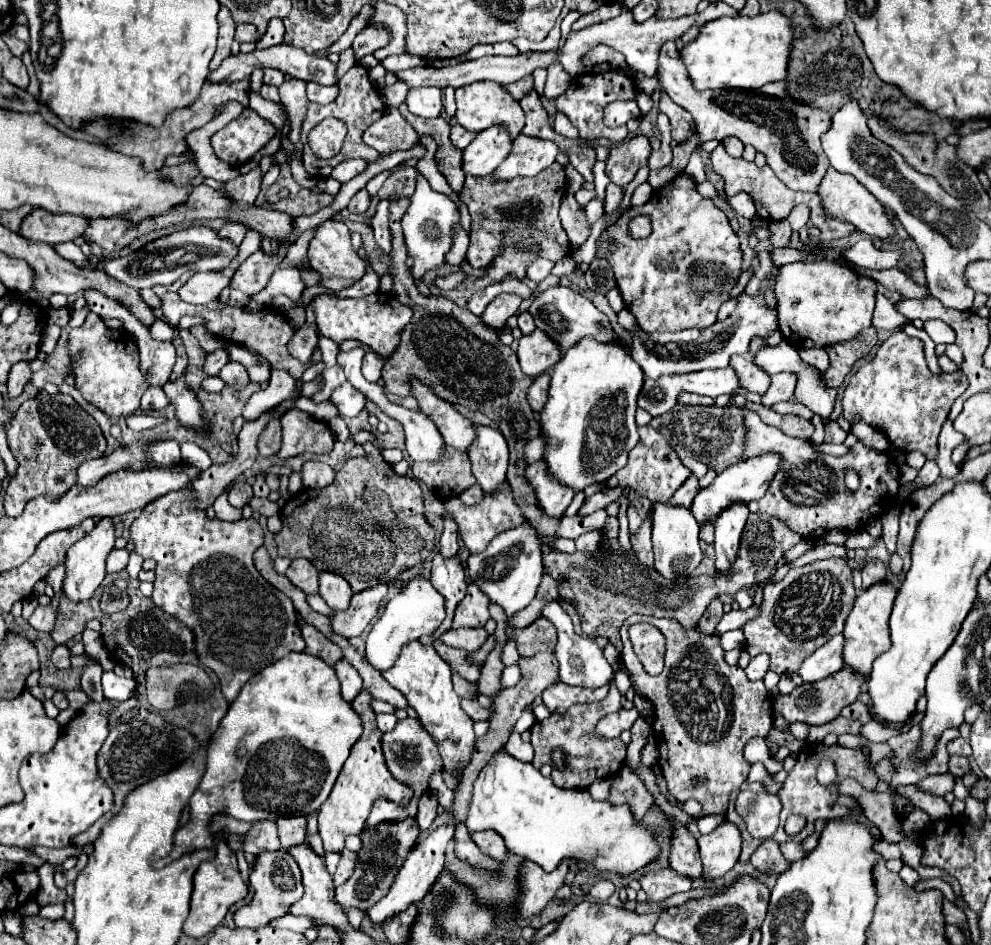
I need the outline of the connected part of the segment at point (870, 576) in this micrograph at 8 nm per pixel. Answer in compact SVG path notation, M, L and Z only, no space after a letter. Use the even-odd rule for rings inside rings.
M869 560L865 564L865 570L863 570L863 588L865 590L873 584L885 582L885 578L887 578L887 566L881 560Z

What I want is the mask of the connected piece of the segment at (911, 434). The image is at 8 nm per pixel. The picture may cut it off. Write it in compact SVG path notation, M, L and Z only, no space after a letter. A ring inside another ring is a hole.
M895 330L881 344L875 358L851 376L843 394L843 414L847 420L861 416L863 422L881 430L895 448L905 452L921 450L929 460L935 460L937 438L947 420L947 408L951 408L965 388L967 378L963 372L931 374L925 364L923 342L903 334L903 330Z

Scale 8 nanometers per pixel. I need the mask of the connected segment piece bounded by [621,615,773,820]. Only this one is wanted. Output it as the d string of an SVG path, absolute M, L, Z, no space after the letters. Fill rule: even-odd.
M632 615L621 626L621 640L623 640L621 660L633 672L635 684L639 686L639 690L653 704L653 714L655 714L653 732L655 732L655 740L657 740L657 746L661 752L659 766L667 780L669 794L673 798L677 798L679 802L685 802L691 798L697 800L703 806L703 810L701 810L701 814L695 816L695 820L709 816L709 814L723 816L727 810L729 794L739 790L739 786L747 780L747 774L749 774L749 762L743 758L743 748L745 748L747 740L753 736L767 740L767 736L771 734L771 728L773 728L773 698L767 692L763 680L749 682L743 668L729 666L723 660L723 648L719 646L719 636L705 636L705 634L697 632L695 628L683 630L681 624L675 620ZM638 622L647 622L647 624L655 626L665 636L665 668L659 676L649 676L643 670L641 662L637 660L637 656L631 648L628 630ZM697 778L703 778L703 782L695 784Z

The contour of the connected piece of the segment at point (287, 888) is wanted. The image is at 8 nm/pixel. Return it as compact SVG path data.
M287 850L263 852L261 856L257 856L257 862L255 862L253 872L249 876L249 882L255 888L255 898L251 900L251 904L239 908L233 914L233 920L235 920L237 928L261 928L261 926L267 926L271 920L289 914L291 904L295 904L303 896L299 866L295 864L293 856Z

